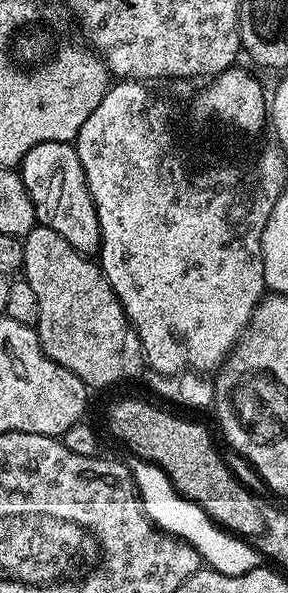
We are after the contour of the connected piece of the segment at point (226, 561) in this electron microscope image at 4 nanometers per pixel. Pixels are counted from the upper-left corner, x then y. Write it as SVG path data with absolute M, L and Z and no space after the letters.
M129 456L126 464L149 519L159 530L181 542L191 544L211 570L224 573L225 576L243 576L244 573L263 566L264 557L254 546L247 543L245 538L219 527L201 504L184 498L177 488L171 485L169 477L154 463L145 462L138 456Z

